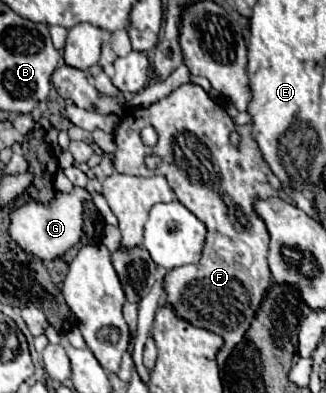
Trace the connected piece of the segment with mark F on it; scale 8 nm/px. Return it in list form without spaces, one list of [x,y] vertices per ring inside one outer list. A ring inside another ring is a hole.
[[[185,83],[147,109],[131,109],[129,115],[133,117],[133,123],[119,125],[115,133],[117,173],[137,177],[163,175],[177,199],[207,227],[203,257],[197,271],[169,271],[163,279],[163,303],[173,307],[181,319],[195,327],[203,327],[223,337],[223,347],[217,351],[217,364],[223,371],[231,349],[243,339],[265,293],[275,285],[267,265],[269,233],[253,211],[253,199],[269,199],[273,187],[259,161],[251,131],[241,131],[223,105],[215,103],[199,85]],[[147,125],[155,127],[159,135],[155,147],[147,147],[139,137],[139,131]],[[233,131],[241,137],[239,147],[229,139]],[[149,153],[157,153],[163,159],[163,167],[149,171],[143,165],[143,157]]]

